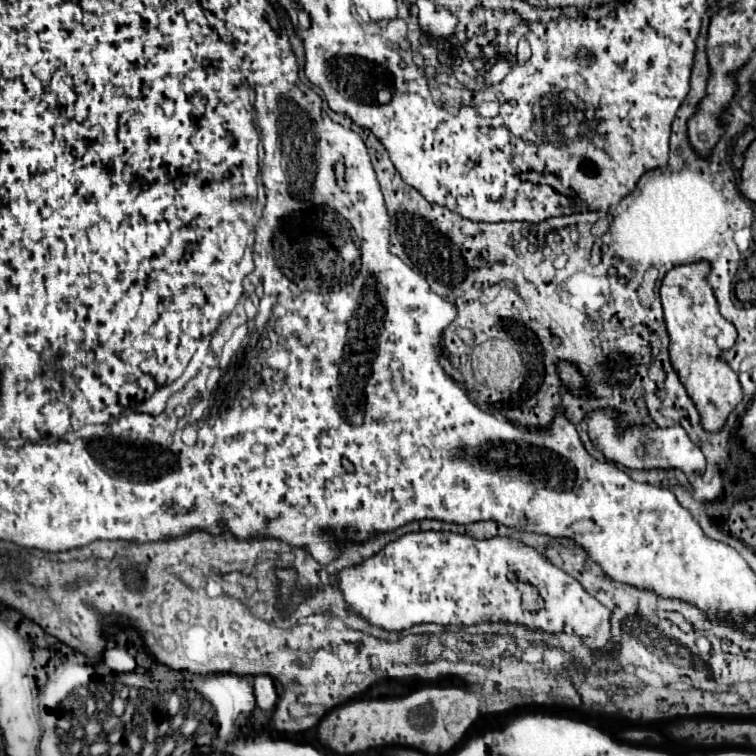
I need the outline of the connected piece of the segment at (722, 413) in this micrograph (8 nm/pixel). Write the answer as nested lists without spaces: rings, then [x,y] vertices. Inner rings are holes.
[[[706,260],[668,270],[662,278],[660,300],[670,338],[670,362],[702,416],[700,426],[708,432],[720,432],[728,414],[736,408],[744,394],[736,372],[732,372],[722,360],[722,352],[732,348],[736,342],[736,328],[720,316],[718,300],[708,284],[708,272],[710,264]]]

